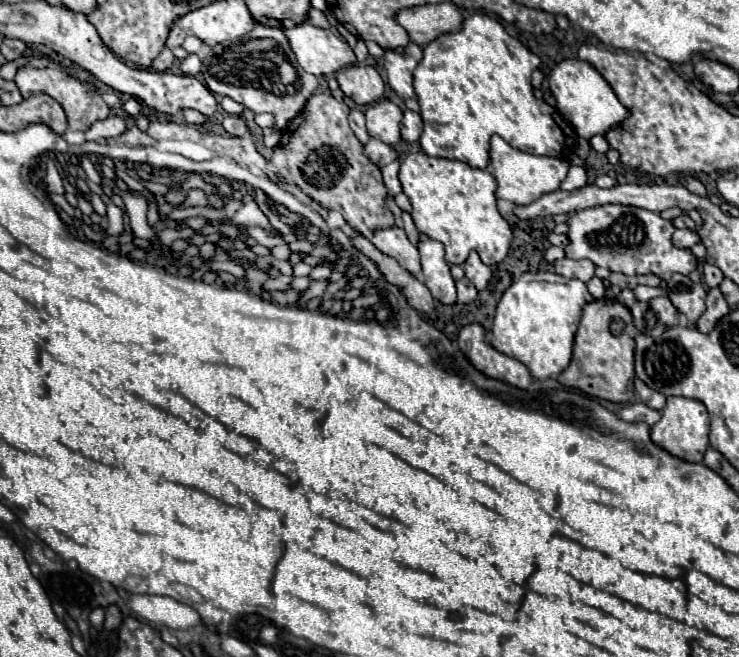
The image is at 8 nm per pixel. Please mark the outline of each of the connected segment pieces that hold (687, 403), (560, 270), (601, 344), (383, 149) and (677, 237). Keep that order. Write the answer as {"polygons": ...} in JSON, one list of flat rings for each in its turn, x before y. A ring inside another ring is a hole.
{"polygons":[[[668,397,666,407,662,409,662,419,656,425,652,425,650,437,654,443,664,447,672,455,692,463,700,463,708,447,708,433,710,433,710,417,702,401,688,397]],[[558,259,554,261,554,271,558,275,564,275,568,279,580,279,580,281,590,281,594,277,594,263,588,259,582,261,574,261,574,259]],[[598,299,584,307,582,321,574,341,574,355,570,365,558,375,558,381,566,387,578,387,588,395,608,399,608,401,632,401,634,399,634,331,632,313,628,307,614,299],[612,317,622,317,626,329,622,335,614,337,608,331,608,321]],[[370,137,368,143,362,145,362,149,364,149,364,155,378,167,384,167,384,165,392,163,394,159,398,159,398,153,396,153,394,147,386,145,386,143,378,141,378,139,372,139,372,137]],[[676,229,674,235,672,235,672,243,676,247,680,247,680,249,690,249,698,241,700,241,698,233,696,231,690,231,690,229]]]}

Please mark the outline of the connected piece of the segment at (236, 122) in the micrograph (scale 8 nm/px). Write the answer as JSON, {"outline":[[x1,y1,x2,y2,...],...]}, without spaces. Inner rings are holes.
{"outline":[[234,115,224,117,222,127,224,127,230,135,234,135,234,137,242,137,242,135,246,135,246,131,248,131,248,123,246,123,246,119,242,119,242,117,234,117]]}

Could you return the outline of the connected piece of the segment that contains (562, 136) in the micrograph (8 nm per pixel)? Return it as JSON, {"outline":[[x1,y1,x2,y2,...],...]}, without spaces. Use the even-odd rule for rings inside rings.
{"outline":[[472,13,464,17,460,31,444,33,430,41,424,49,424,57,414,69,414,91,420,103,420,115,424,119,424,129,420,135,420,147,430,157,456,159,470,167,486,169,488,165,488,143,490,137,502,135,516,149,532,155,554,155,560,157,574,149,576,133,560,117,556,109,536,99,532,93,532,71,538,69,540,59,530,53,516,37,510,37,506,29,486,13]]}

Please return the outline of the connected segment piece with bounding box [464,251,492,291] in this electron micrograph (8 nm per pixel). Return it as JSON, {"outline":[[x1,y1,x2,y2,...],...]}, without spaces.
{"outline":[[472,251,470,257,466,259,466,263,464,263,464,271,466,271,466,277,474,283,474,287,476,287,478,291,482,291,482,289,488,285,490,277,492,277,490,267,484,265,484,263,480,261,480,257,478,257,476,251]]}

